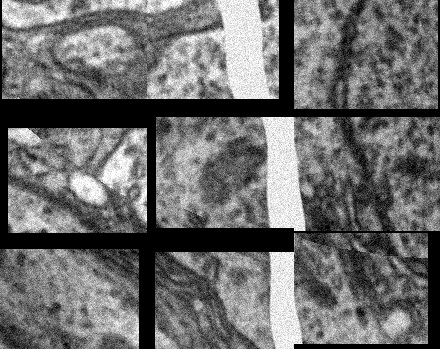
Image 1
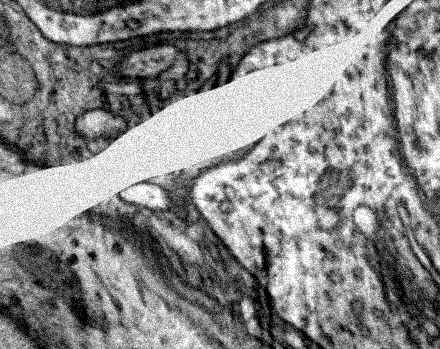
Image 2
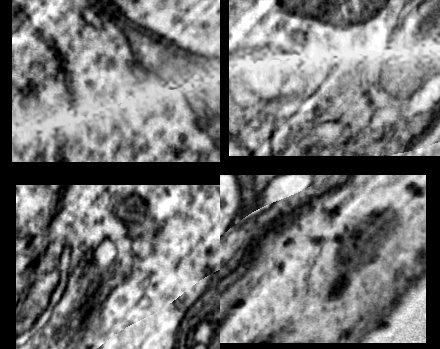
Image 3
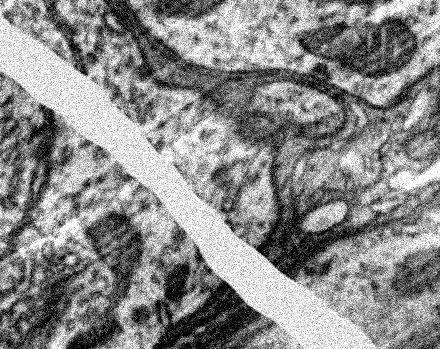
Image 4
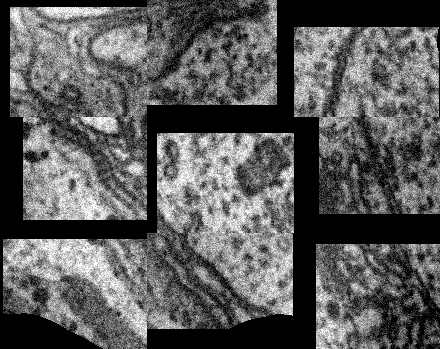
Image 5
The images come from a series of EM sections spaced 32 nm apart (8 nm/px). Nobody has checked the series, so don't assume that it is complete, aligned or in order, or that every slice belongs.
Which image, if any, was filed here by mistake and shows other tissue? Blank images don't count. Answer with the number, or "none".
none

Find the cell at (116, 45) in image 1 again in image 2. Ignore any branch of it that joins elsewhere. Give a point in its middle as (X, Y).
(148, 63)

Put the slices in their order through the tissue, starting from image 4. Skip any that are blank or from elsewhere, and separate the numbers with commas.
4, 1, 5, 3, 2

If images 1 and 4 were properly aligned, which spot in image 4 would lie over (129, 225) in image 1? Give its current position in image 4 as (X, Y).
(271, 249)

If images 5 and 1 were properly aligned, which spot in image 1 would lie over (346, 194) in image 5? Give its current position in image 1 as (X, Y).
(341, 217)

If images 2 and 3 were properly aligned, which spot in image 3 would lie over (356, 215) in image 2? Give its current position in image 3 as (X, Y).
(113, 248)

